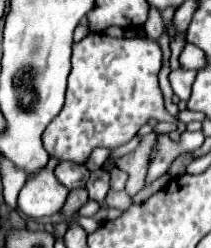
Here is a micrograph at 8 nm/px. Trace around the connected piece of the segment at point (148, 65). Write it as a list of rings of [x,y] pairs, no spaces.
[[[91,32],[81,42],[75,42],[63,110],[53,118],[53,122],[43,132],[43,146],[49,152],[49,156],[57,158],[59,162],[85,164],[91,152],[99,146],[119,148],[127,144],[149,118],[169,120],[169,114],[163,106],[159,80],[157,80],[159,70],[161,70],[161,48],[155,40],[147,36],[145,38],[113,38],[103,32]]]

